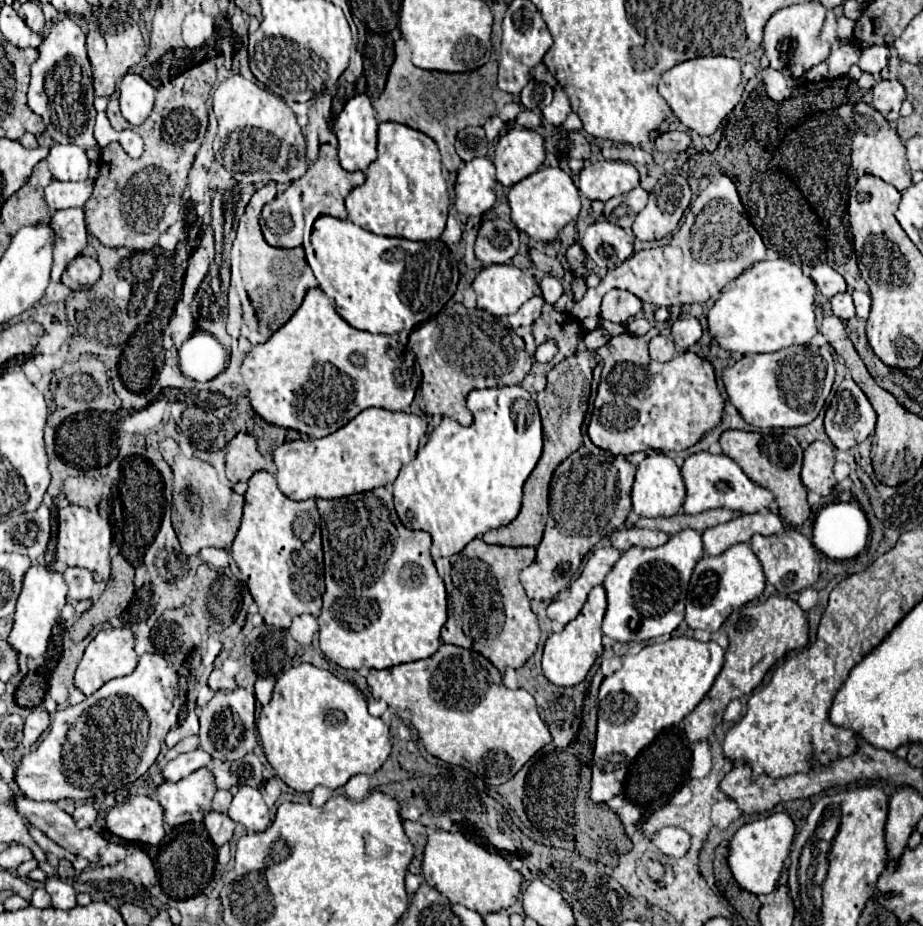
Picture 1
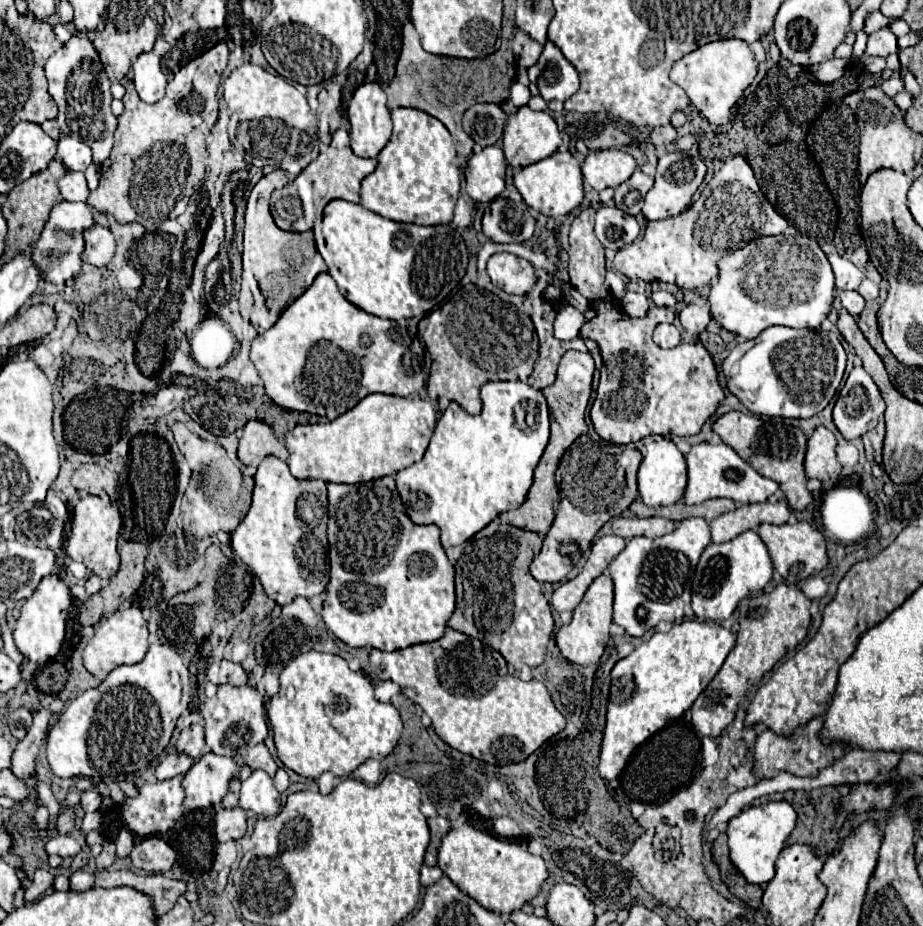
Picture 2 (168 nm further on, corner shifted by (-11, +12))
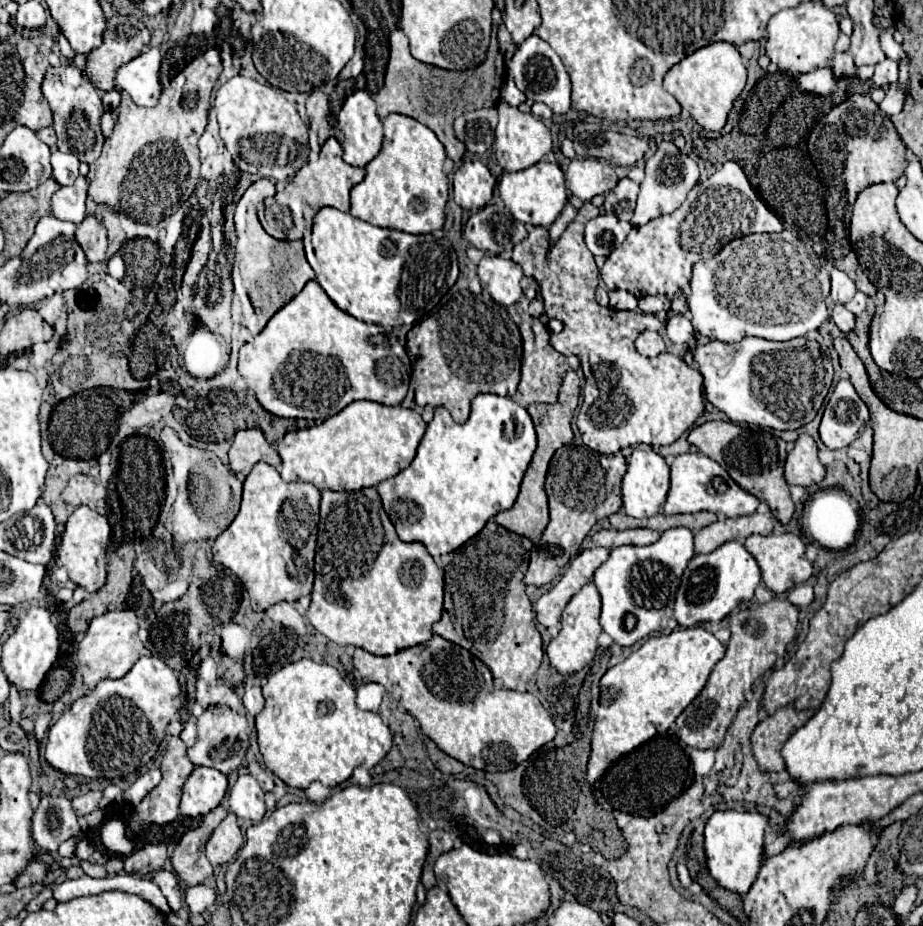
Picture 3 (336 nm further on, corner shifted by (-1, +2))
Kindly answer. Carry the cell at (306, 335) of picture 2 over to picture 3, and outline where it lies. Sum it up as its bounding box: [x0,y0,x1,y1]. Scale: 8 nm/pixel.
[239,280,409,422]

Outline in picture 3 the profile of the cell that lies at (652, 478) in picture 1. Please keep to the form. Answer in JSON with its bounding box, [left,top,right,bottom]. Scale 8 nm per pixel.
[621,448,669,518]

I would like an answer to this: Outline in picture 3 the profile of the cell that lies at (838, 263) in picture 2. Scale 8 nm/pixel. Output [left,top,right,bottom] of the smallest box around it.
[829,266,857,304]

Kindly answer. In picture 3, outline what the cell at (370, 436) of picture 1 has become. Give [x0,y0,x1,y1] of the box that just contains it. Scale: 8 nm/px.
[277,400,425,492]

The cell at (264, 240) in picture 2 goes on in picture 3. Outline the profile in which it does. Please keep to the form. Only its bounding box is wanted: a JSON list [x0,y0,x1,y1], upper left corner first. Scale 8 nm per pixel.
[231,178,315,335]

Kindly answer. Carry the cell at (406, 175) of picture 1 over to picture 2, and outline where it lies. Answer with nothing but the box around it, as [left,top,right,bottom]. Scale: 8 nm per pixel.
[361,108,459,226]

